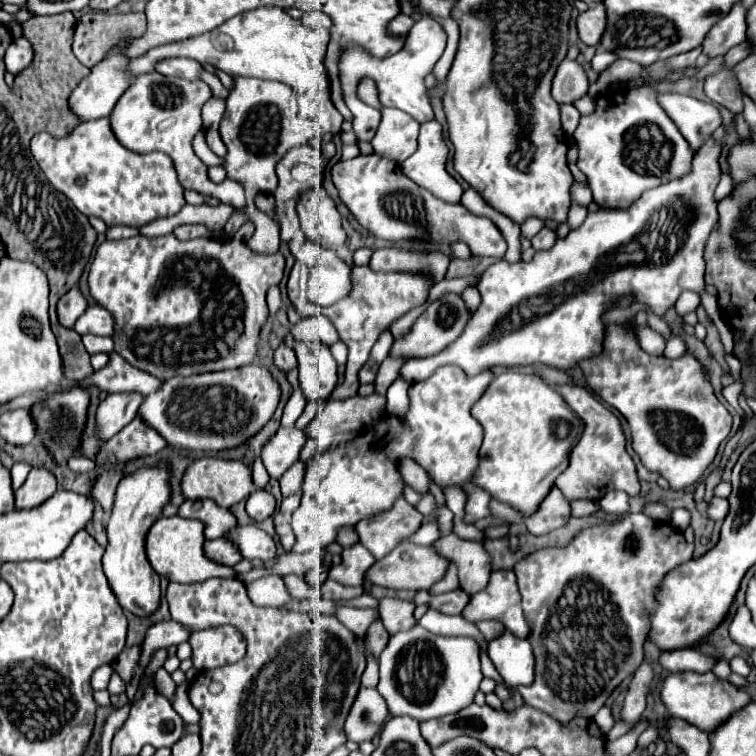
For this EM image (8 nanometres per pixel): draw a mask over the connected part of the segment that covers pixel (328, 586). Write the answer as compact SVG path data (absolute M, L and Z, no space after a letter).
M329 579L319 591L321 591L319 597L331 599L331 601L351 601L351 599L361 597L365 593L361 587L345 587L333 579Z

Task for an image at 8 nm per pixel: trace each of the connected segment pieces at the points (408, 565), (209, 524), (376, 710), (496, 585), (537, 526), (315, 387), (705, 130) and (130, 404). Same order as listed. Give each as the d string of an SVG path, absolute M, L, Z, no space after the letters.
M405 541L399 547L395 547L385 559L377 561L367 571L367 579L373 581L375 585L389 587L389 589L413 589L413 591L425 589L425 591L429 591L433 583L443 579L443 575L447 573L449 563L451 561L445 559L443 555L439 555L435 547L431 547L431 545L429 547L427 545L415 545L411 541Z
M199 499L199 501L185 501L179 507L181 517L199 519L205 523L205 537L207 539L219 539L231 533L233 527L237 527L237 519L229 509L217 507L211 499Z
M361 687L351 713L345 721L345 733L351 741L371 741L387 721L389 711L385 699L373 687Z
M493 571L489 585L471 597L463 617L471 623L495 619L517 637L529 637L529 625L523 617L521 595L517 591L517 579L513 571Z
M553 485L553 489L543 499L535 515L529 515L525 523L533 535L545 535L557 527L565 527L569 523L569 515L571 515L571 501L559 491L557 485Z
M291 335L285 341L297 355L299 361L299 383L301 391L309 401L329 399L337 385L337 363L323 341L303 343Z
M663 93L659 95L659 103L667 111L667 115L675 121L681 135L691 145L693 153L721 125L721 115L713 103L699 101L695 97L679 93Z
M111 393L97 407L97 437L107 441L137 417L143 401L139 393Z

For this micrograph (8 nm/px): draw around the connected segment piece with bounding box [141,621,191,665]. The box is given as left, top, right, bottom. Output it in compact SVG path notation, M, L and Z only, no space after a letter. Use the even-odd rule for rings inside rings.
M161 621L161 623L151 625L147 631L147 637L143 641L141 663L147 665L151 653L161 647L171 647L171 645L179 645L183 641L189 641L189 635L191 635L191 631L175 621Z

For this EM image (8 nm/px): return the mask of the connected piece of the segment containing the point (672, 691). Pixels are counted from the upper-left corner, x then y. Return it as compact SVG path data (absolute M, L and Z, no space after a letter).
M673 673L665 679L661 689L661 699L669 713L673 717L681 717L683 721L699 727L701 731L715 731L719 725L723 725L733 713L741 711L741 707L747 707L751 703L751 695L745 689L737 689L725 679L715 677L713 673Z

